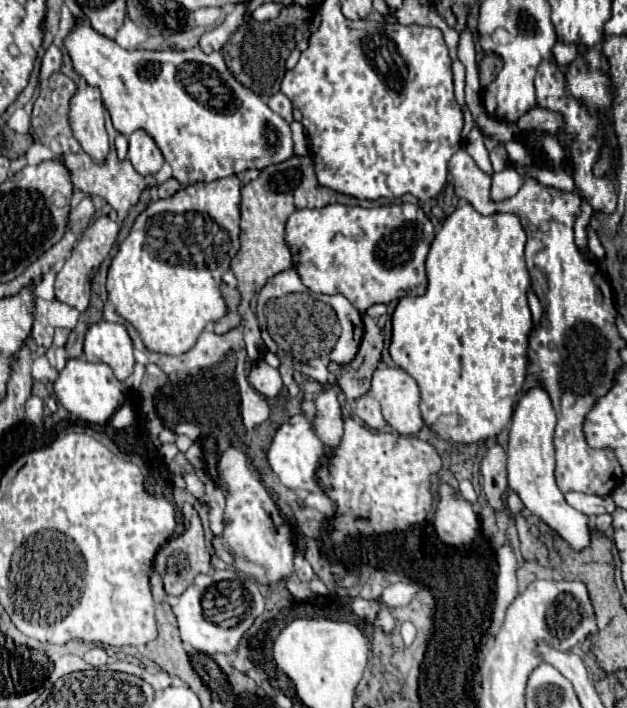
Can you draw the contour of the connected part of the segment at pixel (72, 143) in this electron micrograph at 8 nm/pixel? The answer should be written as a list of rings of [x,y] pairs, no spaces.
[[[55,72],[43,86],[41,92],[33,104],[33,132],[35,136],[41,140],[41,144],[45,144],[55,156],[65,156],[71,152],[79,152],[79,140],[73,136],[69,118],[67,118],[67,110],[69,110],[69,102],[71,102],[71,94],[75,94],[77,86],[71,78],[63,76],[61,72]]]

